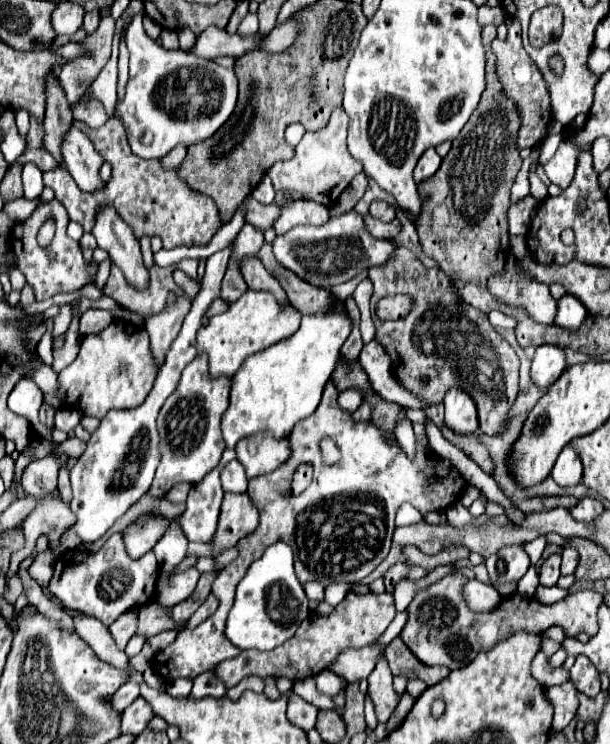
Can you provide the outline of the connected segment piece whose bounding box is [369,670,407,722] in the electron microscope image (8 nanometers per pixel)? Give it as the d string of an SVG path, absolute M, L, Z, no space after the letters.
M389 670L389 672L371 672L371 676L369 676L369 694L375 702L377 720L387 722L389 716L393 714L395 706L399 704L401 696L405 696L407 692L403 692L403 694L395 692L393 676L391 676L391 670Z

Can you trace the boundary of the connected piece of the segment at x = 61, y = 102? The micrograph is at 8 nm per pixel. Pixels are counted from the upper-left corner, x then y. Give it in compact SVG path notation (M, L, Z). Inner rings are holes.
M49 72L47 80L45 80L45 138L43 138L43 146L59 160L61 164L61 136L63 132L67 132L67 128L71 126L71 106L67 104L67 94L63 92L63 86L59 84L59 78Z

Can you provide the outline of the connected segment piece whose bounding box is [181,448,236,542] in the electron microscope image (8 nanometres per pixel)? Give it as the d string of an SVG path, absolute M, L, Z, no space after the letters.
M226 448L215 470L190 490L187 510L181 516L181 528L191 542L211 542L215 536L223 500L219 472L233 459L236 459L235 450Z

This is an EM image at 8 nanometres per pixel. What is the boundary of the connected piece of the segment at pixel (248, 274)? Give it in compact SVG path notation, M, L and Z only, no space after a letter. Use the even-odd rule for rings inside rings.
M247 258L245 262L241 262L241 272L245 274L245 282L247 282L249 288L253 288L253 290L267 290L279 300L279 304L291 306L291 302L287 300L287 294L283 294L283 290L275 282L275 276L271 276L267 272L267 268L261 266L259 258Z

